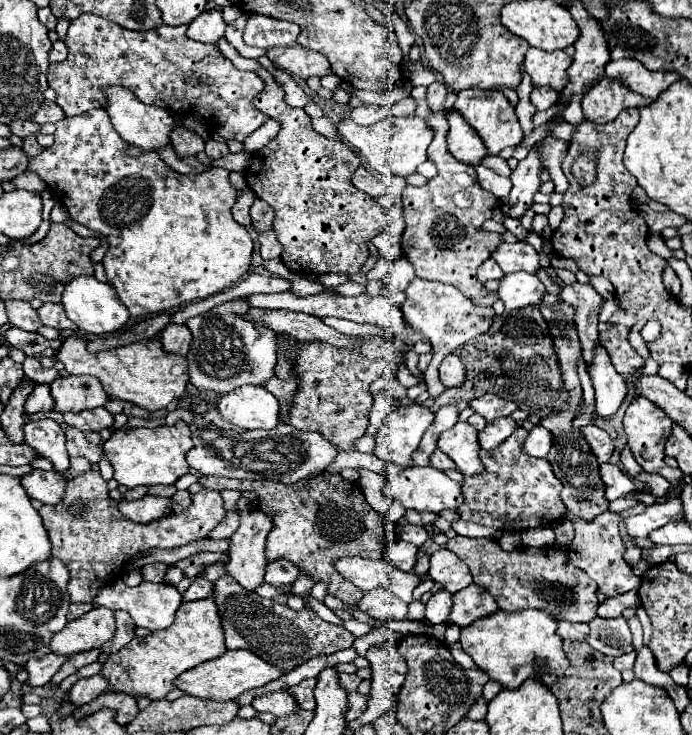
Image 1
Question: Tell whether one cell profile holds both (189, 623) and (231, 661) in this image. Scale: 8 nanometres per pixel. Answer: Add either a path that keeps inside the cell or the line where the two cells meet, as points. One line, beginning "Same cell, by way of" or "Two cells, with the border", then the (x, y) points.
Two cells, with the border (174, 688), (173, 681), (180, 677), (181, 673), (193, 669), (193, 667), (201, 665), (201, 663), (211, 661), (211, 659), (218, 659), (228, 650)

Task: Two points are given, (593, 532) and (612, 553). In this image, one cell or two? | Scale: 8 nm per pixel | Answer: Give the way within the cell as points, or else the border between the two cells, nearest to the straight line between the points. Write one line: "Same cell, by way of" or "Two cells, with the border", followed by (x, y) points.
Same cell, by way of (599, 546)

